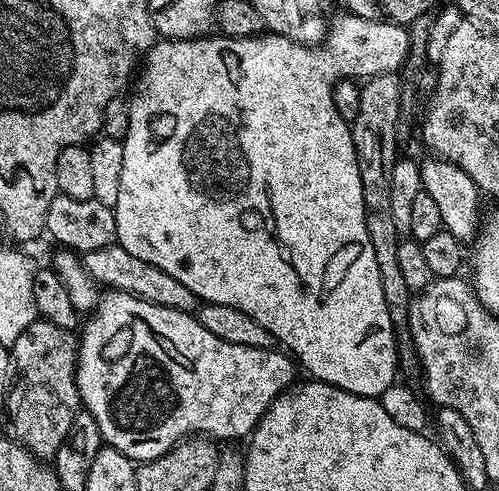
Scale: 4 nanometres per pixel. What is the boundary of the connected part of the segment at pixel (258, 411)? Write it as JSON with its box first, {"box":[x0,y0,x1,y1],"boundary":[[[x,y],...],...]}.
{"box":[75,289,296,464],"boundary":[[[108,289],[100,297],[98,304],[95,305],[93,316],[88,317],[82,323],[81,333],[78,335],[77,341],[79,343],[79,359],[75,361],[75,383],[79,389],[82,409],[89,411],[93,420],[97,420],[97,428],[101,428],[104,443],[112,446],[114,450],[121,452],[136,464],[157,460],[168,454],[184,438],[195,435],[206,436],[212,440],[220,440],[219,438],[246,439],[255,431],[255,425],[259,423],[261,416],[265,416],[265,412],[273,404],[273,400],[277,400],[277,396],[284,390],[290,390],[296,381],[296,363],[282,349],[262,350],[241,344],[229,344],[229,340],[217,340],[217,336],[213,336],[213,332],[209,332],[209,328],[205,328],[199,323],[198,317],[194,313],[161,307],[120,290]]]}

